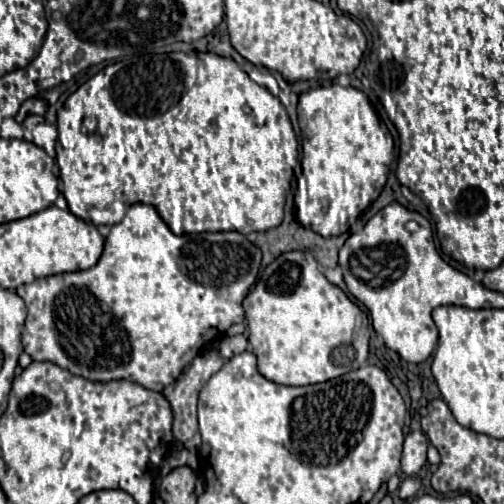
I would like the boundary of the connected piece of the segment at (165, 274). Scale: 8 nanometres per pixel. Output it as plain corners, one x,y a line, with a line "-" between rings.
136,204
130,206
130,210
126,212
124,220
120,224
114,224
108,238
106,238
106,246
102,252
102,258
98,260
98,264
90,270
80,270
80,272
68,272
68,274
56,274
56,276
48,276
48,278
38,278
32,284
24,284
18,286
16,292
18,296
26,302
28,308
28,318
26,318
26,326
22,332
22,346
24,352
32,356
32,360
40,360
40,362
52,362
60,368
70,370
72,374
78,374
82,378
94,380
94,382
110,382
110,380
128,380
134,384
140,384
148,390
156,390
162,392
168,384
172,384
180,372
194,360
194,356
198,356
198,352
204,348
204,344
208,340
218,338
218,334
226,334
226,330
232,324
244,322
244,308
242,308
242,300
246,298
246,294
250,292
252,284
256,282
258,276
258,268
260,268
260,260
262,260
262,252
256,244
252,244
244,234
240,232
202,232
202,250
200,250
200,234
184,234
184,236
176,236
166,222
160,218
160,214
156,212
154,206
148,204

